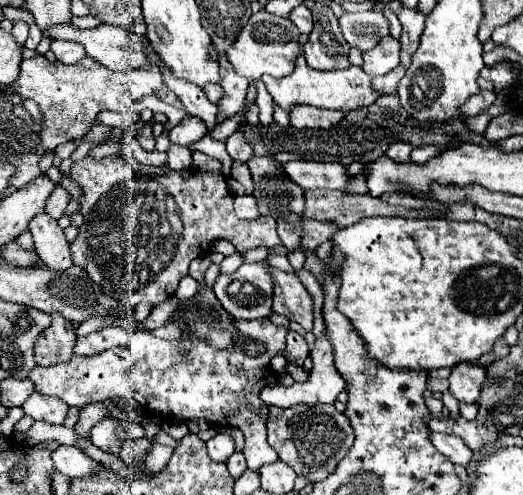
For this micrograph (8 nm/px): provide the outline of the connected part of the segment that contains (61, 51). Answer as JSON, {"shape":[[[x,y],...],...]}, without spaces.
{"shape":[[[52,40],[52,52],[64,64],[78,64],[80,60],[86,58],[86,50],[82,50],[78,42],[70,42],[70,40]]]}

